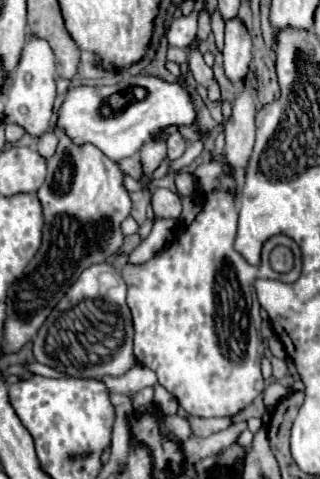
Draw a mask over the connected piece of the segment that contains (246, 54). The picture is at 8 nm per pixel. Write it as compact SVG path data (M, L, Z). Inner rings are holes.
M238 17L226 21L226 45L222 55L226 77L238 87L238 81L246 81L246 73L250 73L252 65L252 41Z

